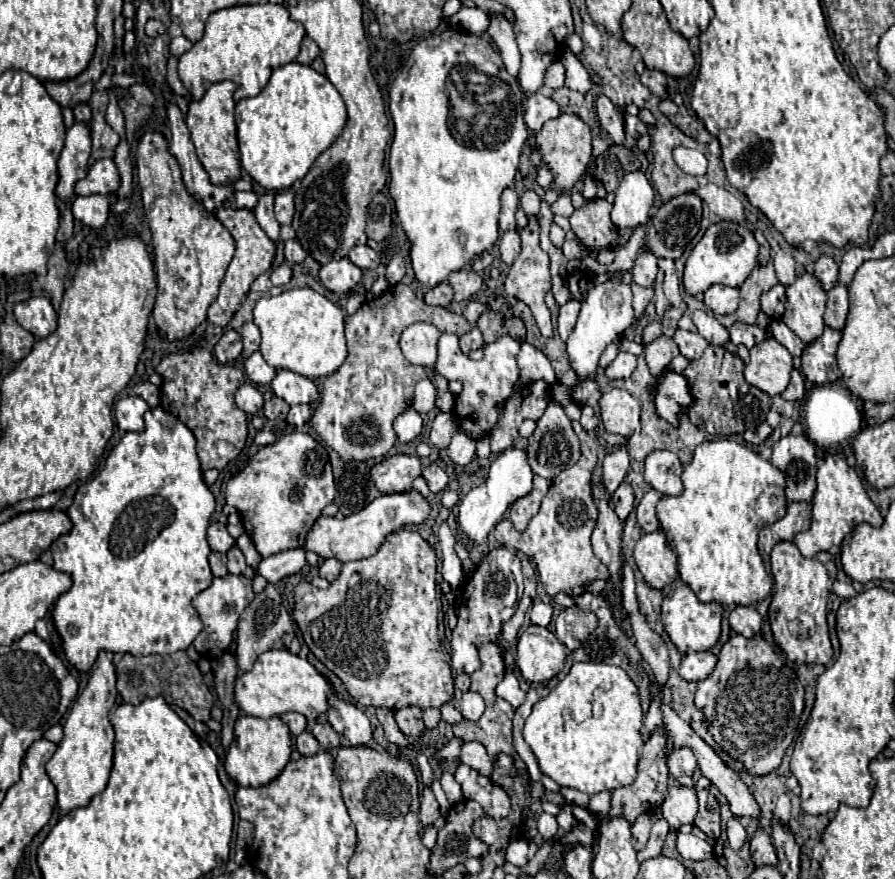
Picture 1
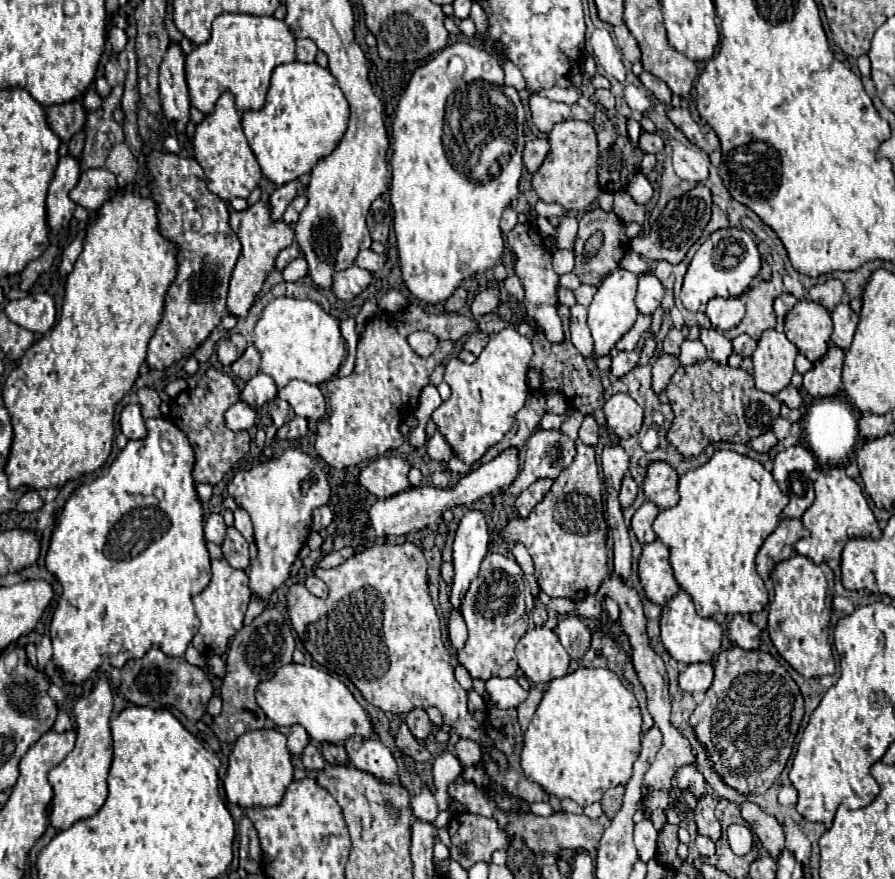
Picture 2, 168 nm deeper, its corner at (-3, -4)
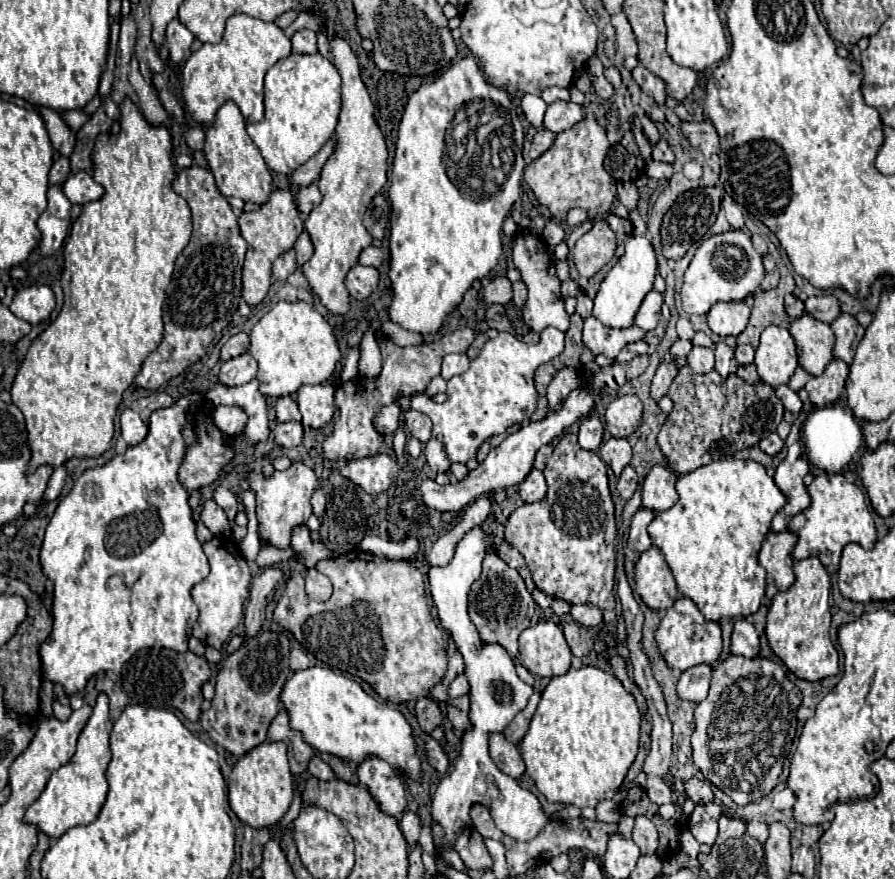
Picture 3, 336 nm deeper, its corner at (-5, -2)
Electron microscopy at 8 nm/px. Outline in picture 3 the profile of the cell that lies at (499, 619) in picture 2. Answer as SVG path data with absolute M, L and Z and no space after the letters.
M497 553L485 555L483 573L469 591L469 617L477 627L481 641L501 645L503 649L507 649L509 657L515 659L519 655L517 637L523 629L529 627L533 611L535 611L535 601L527 591L519 571L509 567Z

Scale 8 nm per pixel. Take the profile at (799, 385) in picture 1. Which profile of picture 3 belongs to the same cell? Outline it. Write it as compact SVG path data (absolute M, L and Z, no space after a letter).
M779 385L775 389L775 393L783 401L785 409L789 409L791 413L799 413L801 411L801 399L799 399L799 395L789 385Z

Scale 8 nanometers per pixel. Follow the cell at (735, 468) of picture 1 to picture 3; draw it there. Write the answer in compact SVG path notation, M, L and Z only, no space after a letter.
M719 459L699 467L677 479L677 493L679 501L671 509L655 515L649 525L649 535L665 555L679 593L695 601L707 621L753 615L765 597L765 571L757 563L757 553L771 529L771 519L787 503L785 495L767 475L765 467L753 459Z

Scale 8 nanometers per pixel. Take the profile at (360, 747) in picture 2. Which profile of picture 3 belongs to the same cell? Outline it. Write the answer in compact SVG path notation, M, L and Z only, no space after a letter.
M369 755L357 769L359 781L367 785L371 795L377 799L381 811L399 817L405 811L405 787L399 773L381 757Z

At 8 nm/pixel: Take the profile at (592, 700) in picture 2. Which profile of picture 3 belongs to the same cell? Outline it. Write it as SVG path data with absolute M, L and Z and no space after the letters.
M587 665L569 669L561 677L553 677L541 693L539 707L531 719L531 727L523 737L519 751L525 761L527 775L535 781L537 789L551 803L571 803L575 807L595 807L611 791L619 789L639 749L641 713L635 697L621 685L621 681L599 667Z

